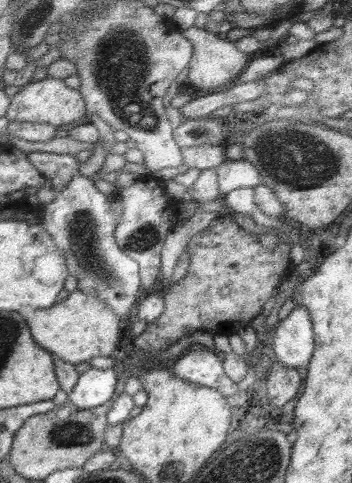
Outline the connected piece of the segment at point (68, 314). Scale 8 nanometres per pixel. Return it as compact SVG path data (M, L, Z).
M75 289L59 304L53 304L47 310L35 310L35 314L26 320L33 340L47 352L51 352L63 362L79 364L89 362L93 356L112 356L118 347L121 328L125 323L103 301L95 300L95 296L87 296Z

